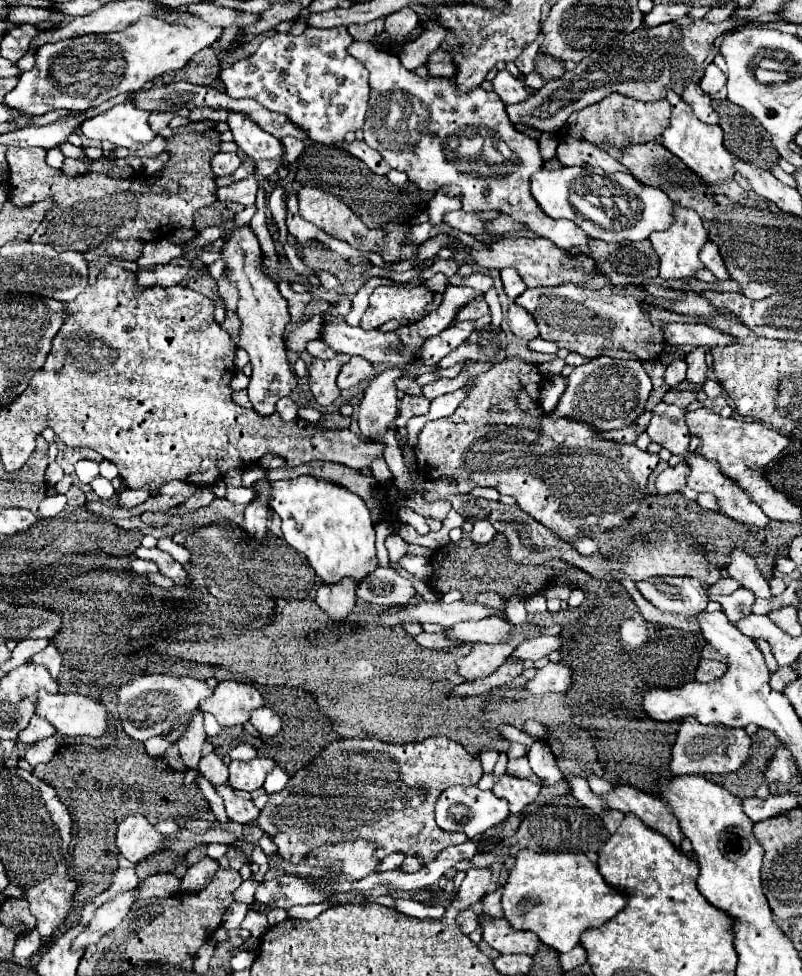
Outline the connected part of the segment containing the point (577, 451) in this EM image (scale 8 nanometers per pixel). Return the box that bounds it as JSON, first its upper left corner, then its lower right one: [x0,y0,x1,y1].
[414,358,660,542]

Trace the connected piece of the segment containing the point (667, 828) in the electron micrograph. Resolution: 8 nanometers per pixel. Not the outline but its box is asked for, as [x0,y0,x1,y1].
[604,786,682,848]

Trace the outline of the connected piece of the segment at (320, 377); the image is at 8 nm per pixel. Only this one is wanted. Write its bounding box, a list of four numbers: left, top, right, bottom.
[308,354,348,406]

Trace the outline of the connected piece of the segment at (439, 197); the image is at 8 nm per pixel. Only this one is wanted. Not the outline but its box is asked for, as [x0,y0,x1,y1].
[428,192,460,224]

